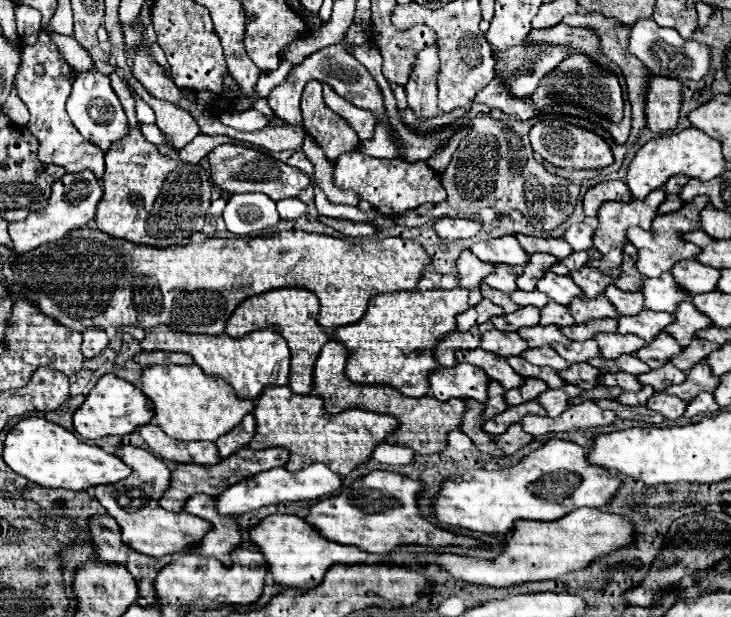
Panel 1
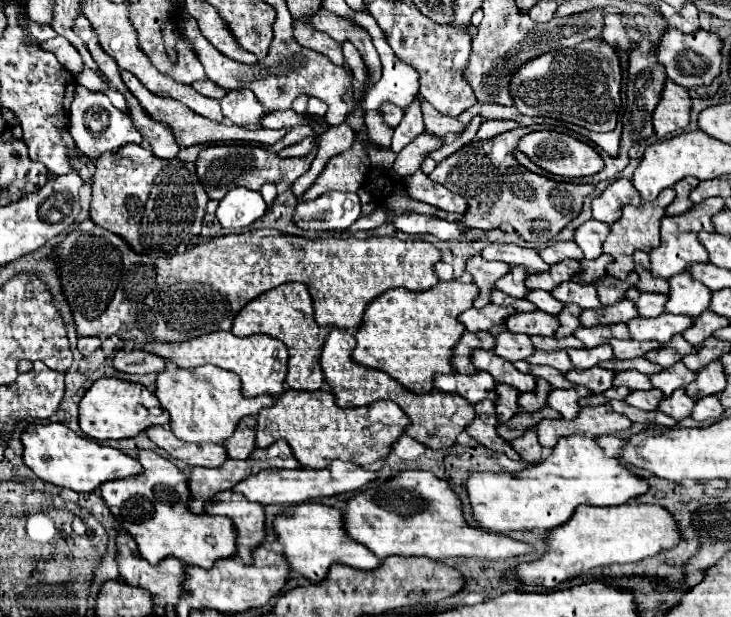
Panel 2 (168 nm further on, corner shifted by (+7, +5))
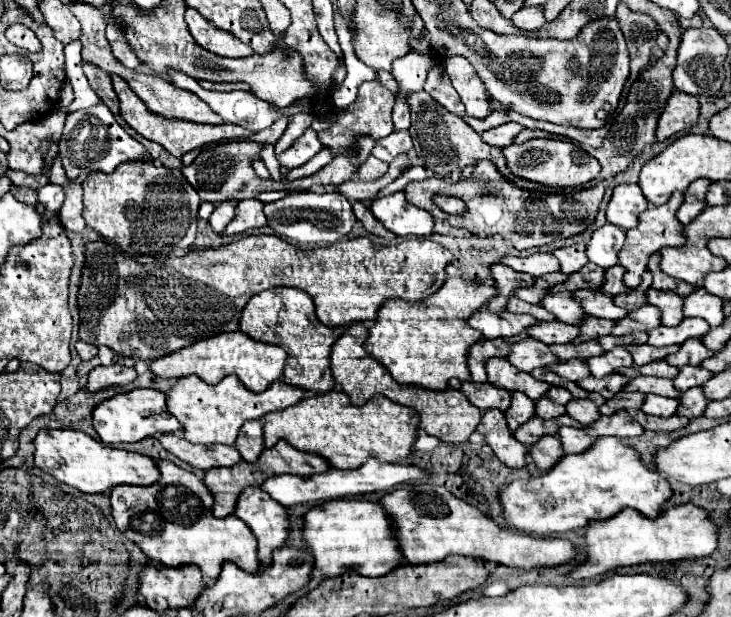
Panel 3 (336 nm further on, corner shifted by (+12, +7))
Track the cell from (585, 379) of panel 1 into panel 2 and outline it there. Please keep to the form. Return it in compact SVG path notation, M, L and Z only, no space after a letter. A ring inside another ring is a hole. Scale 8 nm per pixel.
M593 367L593 369L585 369L585 371L569 371L565 377L569 381L573 381L575 385L583 385L593 393L605 393L607 389L613 387L613 371L601 369L601 367Z

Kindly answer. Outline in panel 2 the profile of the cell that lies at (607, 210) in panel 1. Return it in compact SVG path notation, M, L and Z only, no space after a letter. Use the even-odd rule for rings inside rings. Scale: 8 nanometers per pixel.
M665 189L655 201L643 203L641 207L623 207L623 215L617 223L611 225L611 233L607 237L607 241L603 243L603 253L615 257L615 263L611 263L607 267L607 273L617 277L617 279L627 279L627 275L633 271L635 263L633 263L633 253L635 251L651 251L655 247L659 247L661 243L661 219L665 217L665 207L675 199L675 191L673 189Z

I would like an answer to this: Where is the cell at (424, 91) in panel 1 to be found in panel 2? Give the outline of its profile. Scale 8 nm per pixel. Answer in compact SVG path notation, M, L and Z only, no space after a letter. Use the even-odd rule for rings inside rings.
M417 97L413 101L413 105L405 109L403 121L399 123L399 127L393 133L391 151L393 153L399 153L405 145L409 145L421 133L423 133L423 115L421 115L421 99Z

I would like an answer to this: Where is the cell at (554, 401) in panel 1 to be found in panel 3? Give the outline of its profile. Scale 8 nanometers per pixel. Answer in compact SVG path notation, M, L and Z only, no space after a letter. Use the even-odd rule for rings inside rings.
M572 399L572 401L566 405L566 413L568 413L572 419L576 419L580 425L588 425L588 423L592 423L596 417L600 417L598 407L600 407L600 403L592 401L592 399Z

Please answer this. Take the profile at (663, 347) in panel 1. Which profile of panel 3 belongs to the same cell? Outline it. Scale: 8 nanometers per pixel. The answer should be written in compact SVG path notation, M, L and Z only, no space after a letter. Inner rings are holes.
M688 339L680 345L680 349L676 353L666 357L664 361L670 365L676 365L676 367L682 367L682 365L700 365L700 361L704 361L708 357L712 357L712 351L706 349L700 343L700 339Z

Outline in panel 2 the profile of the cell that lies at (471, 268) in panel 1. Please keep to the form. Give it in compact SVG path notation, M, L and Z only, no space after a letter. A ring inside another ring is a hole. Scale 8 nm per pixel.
M473 255L467 261L467 273L473 275L475 285L479 287L479 297L475 299L473 307L485 307L491 303L491 291L495 289L495 281L501 279L505 273L509 273L511 267L501 261L487 261L481 255Z

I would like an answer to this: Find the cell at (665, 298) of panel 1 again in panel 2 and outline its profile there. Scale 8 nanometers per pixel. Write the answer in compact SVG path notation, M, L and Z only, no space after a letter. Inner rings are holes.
M689 273L675 275L669 279L669 303L665 305L667 313L679 313L687 317L697 317L705 311L709 311L711 303L711 291L695 281Z

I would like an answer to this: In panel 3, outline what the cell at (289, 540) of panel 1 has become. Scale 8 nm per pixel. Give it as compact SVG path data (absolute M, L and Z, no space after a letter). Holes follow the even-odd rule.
M334 499L312 507L302 517L302 539L314 557L314 569L326 577L356 571L366 577L382 577L402 563L396 539L382 505L356 499Z

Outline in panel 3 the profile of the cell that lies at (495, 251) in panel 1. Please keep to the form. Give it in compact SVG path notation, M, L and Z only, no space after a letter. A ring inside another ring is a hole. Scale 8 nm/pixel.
M532 253L528 257L512 257L512 255L504 255L500 259L500 263L504 265L510 265L512 269L516 271L522 271L522 273L528 273L532 277L542 277L546 273L552 273L552 271L560 271L560 265L558 265L558 259L550 253Z

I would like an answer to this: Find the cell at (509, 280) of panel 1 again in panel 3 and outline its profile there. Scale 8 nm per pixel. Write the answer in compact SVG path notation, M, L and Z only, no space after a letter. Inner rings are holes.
M550 273L546 277L540 277L540 279L534 279L534 285L528 285L528 287L518 287L514 291L514 295L526 303L540 303L540 299L546 295L546 289L564 281L566 275L564 273Z

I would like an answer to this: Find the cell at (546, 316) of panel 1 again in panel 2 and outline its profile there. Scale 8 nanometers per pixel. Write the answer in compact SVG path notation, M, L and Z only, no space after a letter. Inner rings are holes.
M573 303L565 305L563 313L557 315L559 321L561 321L561 327L559 327L559 331L555 333L555 337L561 339L561 337L569 337L569 335L573 335L573 333L581 327L579 315L581 315L581 307L577 307L577 305L573 305Z

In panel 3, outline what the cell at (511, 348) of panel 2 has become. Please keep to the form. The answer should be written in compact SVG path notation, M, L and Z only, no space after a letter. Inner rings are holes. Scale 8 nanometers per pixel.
M528 337L510 345L506 361L524 373L530 373L536 367L546 367L550 363L556 363L558 357L552 355L544 343Z

